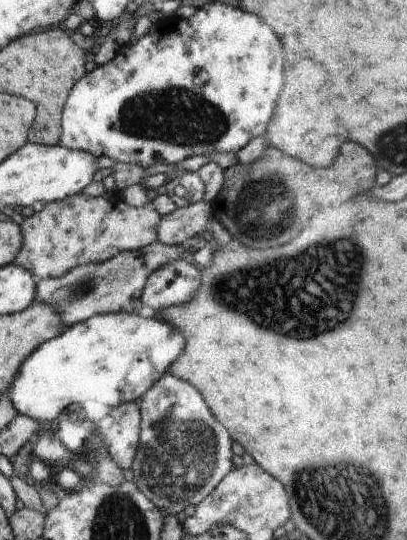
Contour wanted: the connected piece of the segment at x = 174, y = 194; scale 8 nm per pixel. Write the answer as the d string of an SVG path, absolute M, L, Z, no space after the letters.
M179 171L170 176L165 184L165 193L177 208L189 207L203 200L205 185L197 172Z

